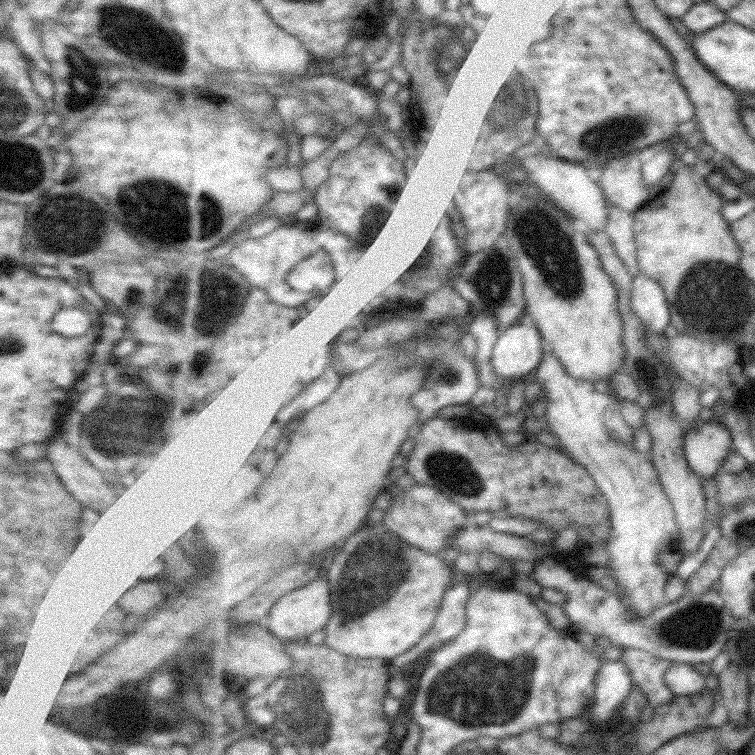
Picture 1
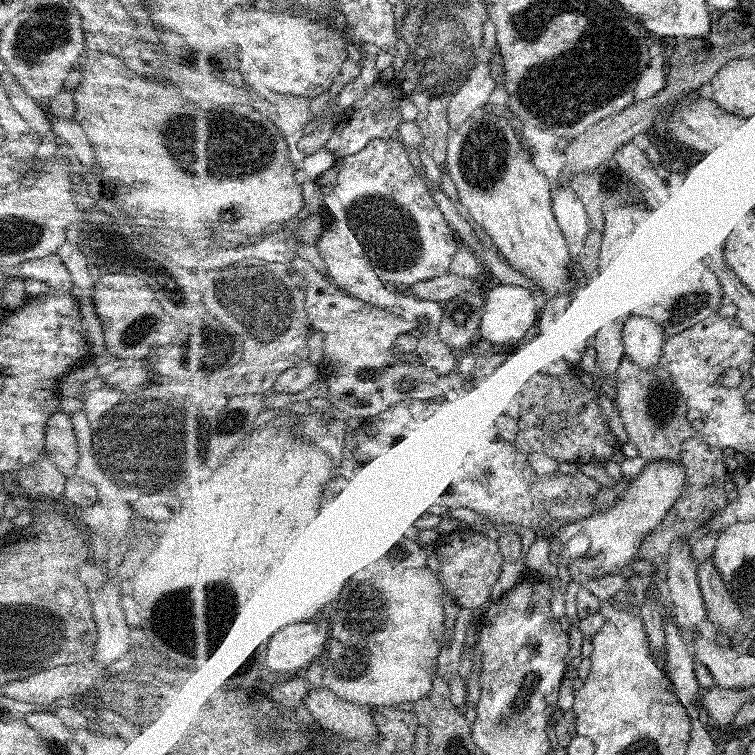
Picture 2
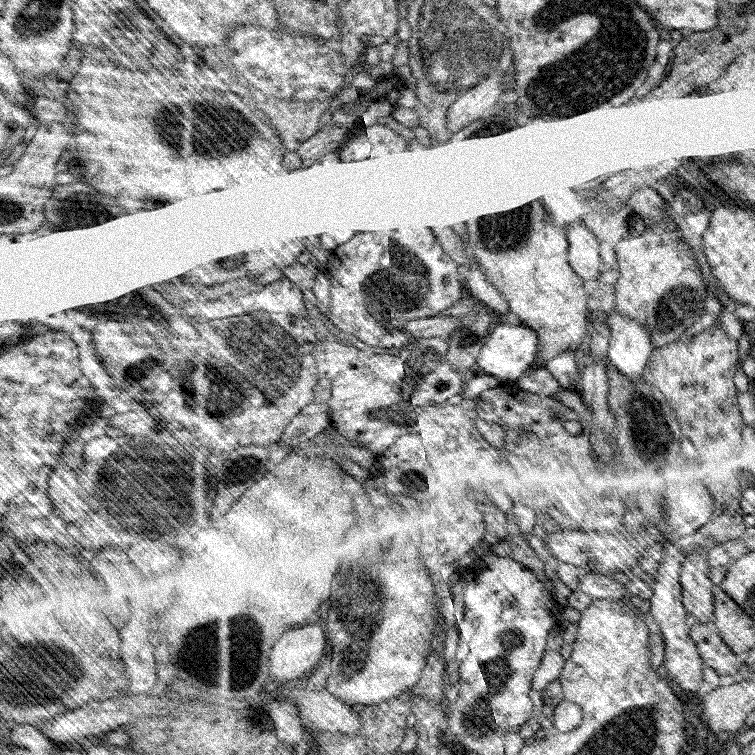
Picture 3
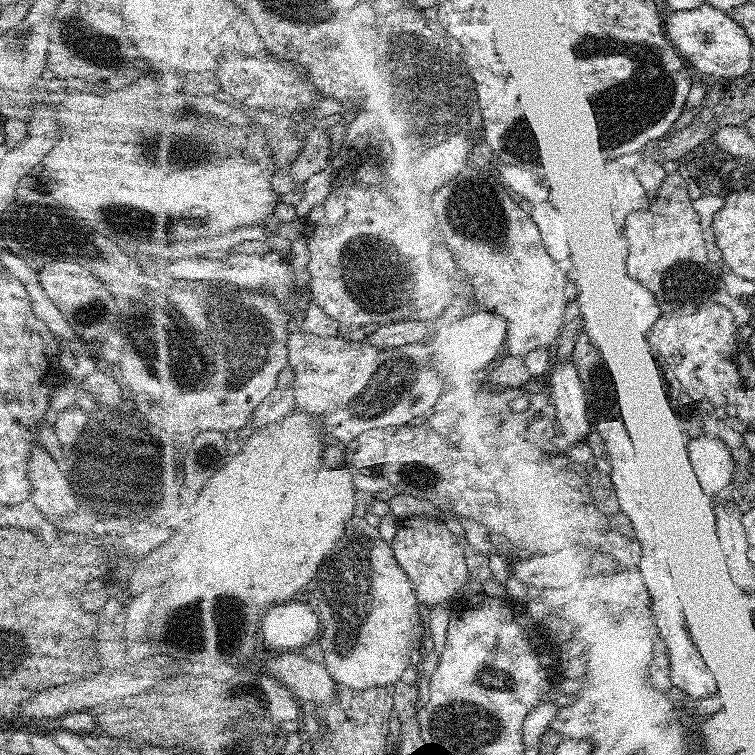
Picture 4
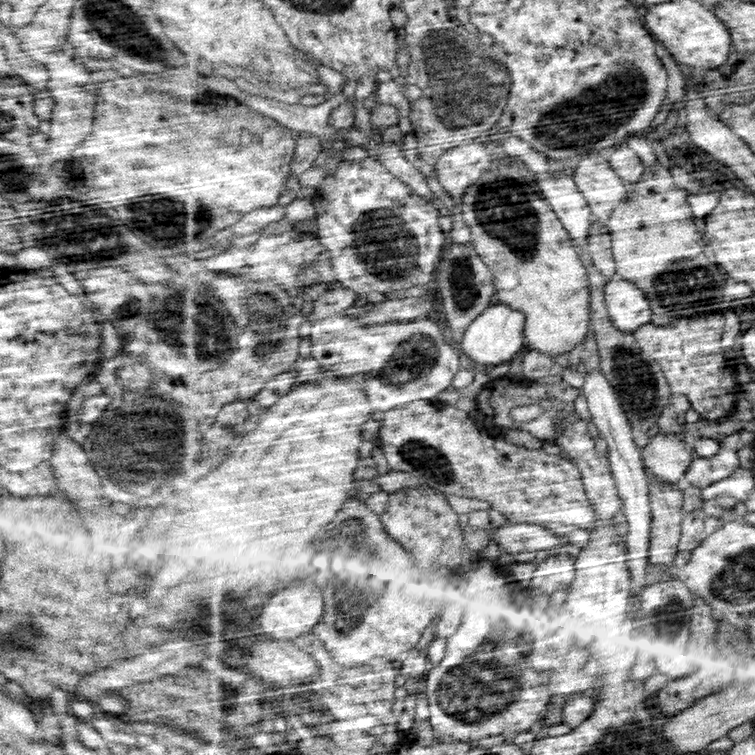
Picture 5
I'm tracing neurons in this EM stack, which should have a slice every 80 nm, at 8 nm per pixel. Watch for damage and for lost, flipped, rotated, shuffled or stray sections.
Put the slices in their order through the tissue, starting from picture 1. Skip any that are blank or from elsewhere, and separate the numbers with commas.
1, 5, 4, 3, 2

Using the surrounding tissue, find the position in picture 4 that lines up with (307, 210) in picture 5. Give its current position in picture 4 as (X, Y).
(295, 231)

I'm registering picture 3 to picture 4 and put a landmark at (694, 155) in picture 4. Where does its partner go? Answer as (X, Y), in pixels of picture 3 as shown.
(681, 168)

